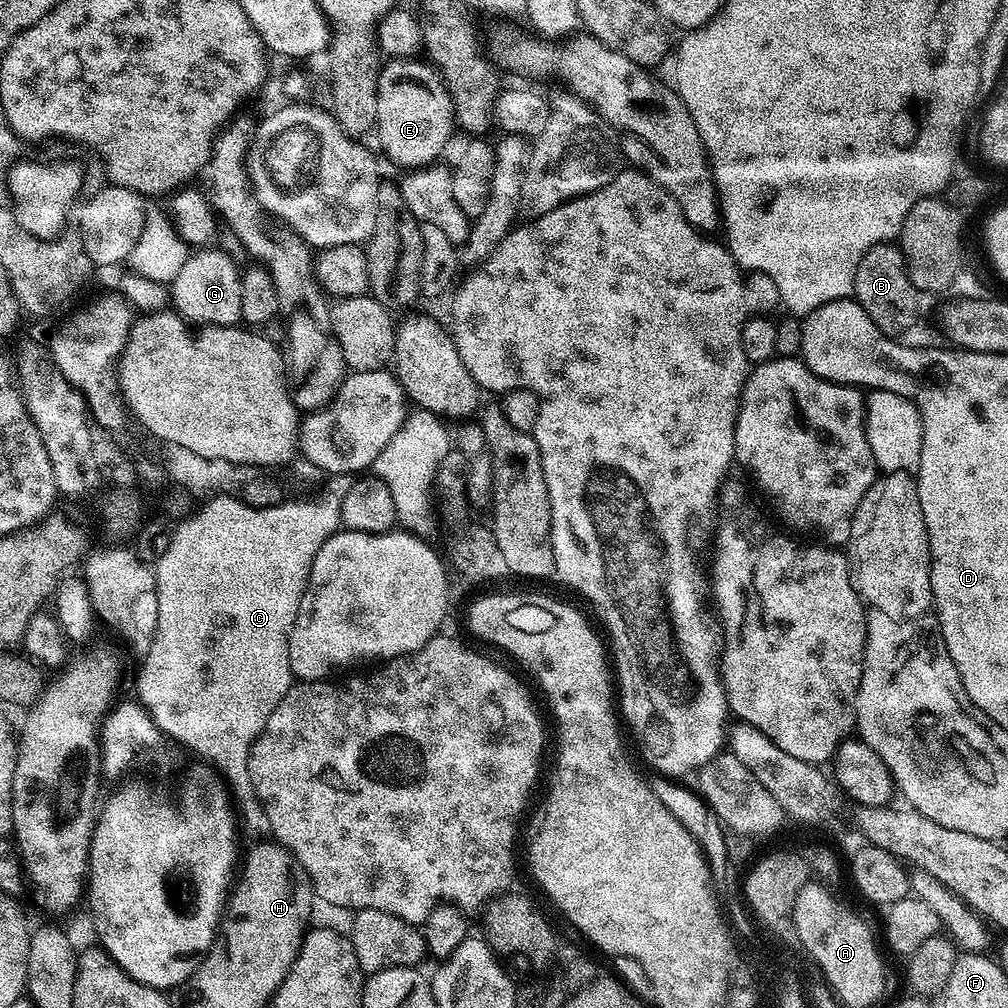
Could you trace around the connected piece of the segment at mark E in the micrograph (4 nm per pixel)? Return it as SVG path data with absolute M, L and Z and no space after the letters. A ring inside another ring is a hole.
M416 58L389 59L381 67L378 78L374 136L380 139L379 151L384 151L403 170L435 165L454 139L452 128L456 124L456 111L452 108L452 96L437 69L418 61Z

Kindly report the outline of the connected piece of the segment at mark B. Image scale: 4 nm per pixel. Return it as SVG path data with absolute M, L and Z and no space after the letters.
M892 242L875 244L873 248L866 250L866 254L862 258L862 262L858 262L858 270L854 274L852 296L862 306L862 310L866 310L866 314L870 314L870 322L874 322L874 326L878 326L880 333L889 338L903 337L903 332L910 331L920 316L922 294L910 282L908 268L904 265L904 256L901 255L899 247Z

